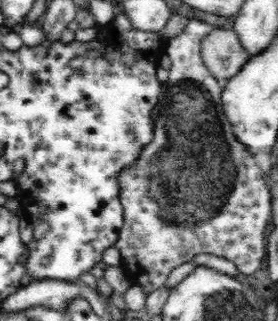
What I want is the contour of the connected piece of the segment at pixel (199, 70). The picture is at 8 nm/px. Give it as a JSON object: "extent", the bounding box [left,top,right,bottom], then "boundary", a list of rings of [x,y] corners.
{"extent":[167,20,222,104],"boundary":[[[190,20],[183,26],[179,35],[169,39],[167,54],[172,60],[169,76],[172,82],[194,80],[200,82],[210,94],[212,102],[221,104],[222,86],[208,69],[201,55],[202,40],[211,33],[212,26],[202,20]]]}

